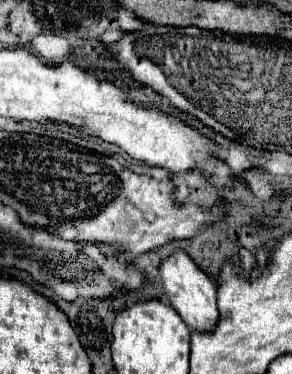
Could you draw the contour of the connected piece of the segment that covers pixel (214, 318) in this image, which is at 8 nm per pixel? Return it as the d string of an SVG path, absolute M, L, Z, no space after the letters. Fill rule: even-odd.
M177 251L175 255L161 261L161 281L173 309L181 315L181 319L189 325L189 329L199 333L211 333L215 329L219 321L215 283L189 259L185 251Z

